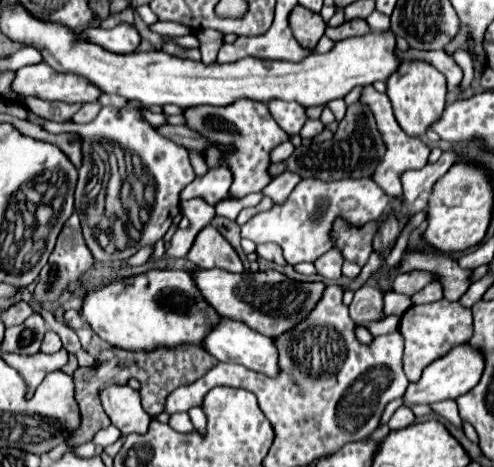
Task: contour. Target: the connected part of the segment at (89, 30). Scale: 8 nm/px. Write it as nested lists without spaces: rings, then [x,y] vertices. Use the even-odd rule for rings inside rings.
[[[118,25],[114,29],[86,27],[78,33],[78,41],[96,43],[112,53],[132,53],[140,43],[140,35],[132,25]]]

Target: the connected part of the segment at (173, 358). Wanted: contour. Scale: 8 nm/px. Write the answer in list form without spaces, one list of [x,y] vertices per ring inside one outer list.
[[[180,345],[180,347],[160,347],[156,351],[146,351],[146,353],[134,353],[134,351],[120,351],[116,347],[112,349],[104,349],[100,351],[100,355],[96,357],[96,363],[92,367],[78,367],[72,377],[74,377],[74,395],[76,395],[76,403],[80,409],[80,427],[68,437],[68,447],[78,447],[82,443],[88,443],[94,439],[94,435],[100,429],[106,429],[110,425],[102,403],[100,403],[100,391],[102,387],[110,387],[110,385],[126,385],[130,377],[138,379],[142,383],[142,387],[158,387],[158,415],[164,411],[164,399],[182,385],[194,383],[196,379],[200,379],[202,375],[208,373],[208,369],[212,369],[218,361],[212,359],[212,355],[208,355],[202,347],[198,345]]]

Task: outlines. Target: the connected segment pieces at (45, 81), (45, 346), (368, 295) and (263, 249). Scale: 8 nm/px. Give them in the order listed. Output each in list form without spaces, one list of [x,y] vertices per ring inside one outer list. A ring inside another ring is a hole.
[[[48,63],[28,65],[16,73],[12,89],[18,95],[32,95],[46,101],[92,103],[102,95],[88,79],[76,73],[56,73]]]
[[[48,331],[48,333],[44,335],[44,341],[42,341],[40,351],[44,351],[44,353],[56,353],[56,351],[60,351],[60,349],[62,349],[60,337],[58,337],[54,331]]]
[[[364,285],[354,293],[354,299],[350,303],[350,317],[356,323],[366,323],[366,321],[382,321],[386,319],[384,315],[384,301],[380,299],[380,291],[376,287]]]
[[[264,243],[264,245],[258,245],[256,253],[262,257],[262,259],[268,259],[268,261],[274,261],[276,265],[286,265],[284,257],[282,257],[282,251],[276,243]]]

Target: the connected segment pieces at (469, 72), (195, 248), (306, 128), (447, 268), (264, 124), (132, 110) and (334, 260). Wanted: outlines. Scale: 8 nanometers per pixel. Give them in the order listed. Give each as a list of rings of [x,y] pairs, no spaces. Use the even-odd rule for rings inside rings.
[[[463,50],[456,51],[453,58],[463,70],[464,77],[460,87],[462,87],[462,90],[465,90],[469,88],[471,83],[474,81],[473,61],[471,61],[472,59],[469,54],[465,53]]]
[[[212,225],[204,227],[198,233],[198,237],[188,253],[188,259],[202,269],[218,267],[218,269],[232,271],[232,273],[244,271],[244,265],[242,265],[238,253],[230,247],[230,243]]]
[[[320,119],[308,120],[301,129],[300,136],[302,138],[313,139],[316,135],[321,133],[323,129],[324,125],[320,121]]]
[[[436,249],[430,251],[404,251],[398,273],[426,271],[442,285],[444,297],[448,301],[458,301],[470,287],[472,271],[460,269],[458,261]]]
[[[240,99],[228,107],[192,107],[184,111],[184,117],[188,121],[188,127],[196,129],[200,135],[204,135],[212,143],[232,143],[236,149],[232,153],[222,153],[218,147],[210,147],[204,151],[204,159],[208,167],[214,167],[220,159],[228,163],[228,167],[234,173],[234,183],[232,183],[232,195],[234,197],[246,197],[248,193],[258,193],[262,191],[268,181],[268,165],[270,165],[270,151],[288,141],[288,133],[274,123],[268,107],[264,103],[252,103],[248,99]]]
[[[128,101],[126,107],[122,109],[116,109],[116,107],[102,107],[100,113],[96,115],[96,119],[92,119],[90,123],[84,123],[84,125],[78,125],[78,123],[54,123],[54,121],[40,121],[42,127],[50,133],[70,133],[70,131],[76,131],[80,135],[80,141],[82,141],[82,167],[78,169],[78,185],[76,185],[76,211],[80,213],[82,217],[82,231],[84,231],[84,239],[86,239],[86,245],[90,247],[92,255],[96,261],[108,261],[108,259],[116,259],[116,253],[114,255],[108,255],[104,253],[104,249],[98,245],[96,237],[92,235],[92,229],[88,227],[86,223],[86,217],[84,217],[84,211],[82,211],[82,197],[84,197],[84,187],[88,183],[88,171],[92,169],[92,141],[94,139],[108,139],[108,141],[114,141],[118,143],[122,149],[126,151],[132,151],[134,155],[138,155],[144,163],[144,167],[148,169],[148,173],[152,175],[156,184],[155,199],[152,205],[152,213],[150,213],[150,219],[144,225],[144,230],[141,232],[141,238],[139,240],[139,246],[154,245],[156,241],[160,241],[168,227],[172,225],[172,217],[178,213],[180,209],[180,191],[192,183],[192,179],[196,177],[192,165],[190,165],[190,159],[188,159],[188,151],[180,145],[176,145],[174,141],[162,137],[140,113],[142,105],[140,101]]]
[[[328,251],[326,255],[322,255],[320,259],[314,262],[317,273],[326,279],[332,281],[338,281],[342,277],[342,263],[344,263],[344,257],[340,255],[340,251]]]

